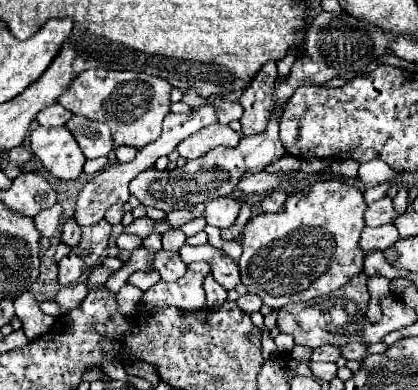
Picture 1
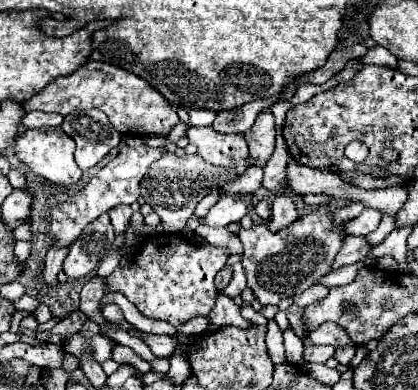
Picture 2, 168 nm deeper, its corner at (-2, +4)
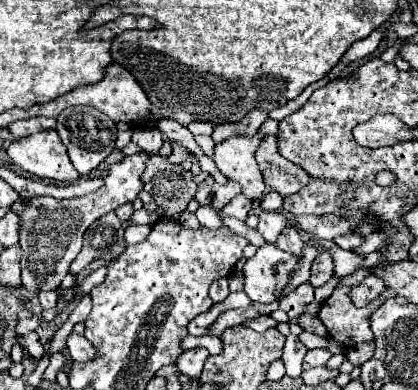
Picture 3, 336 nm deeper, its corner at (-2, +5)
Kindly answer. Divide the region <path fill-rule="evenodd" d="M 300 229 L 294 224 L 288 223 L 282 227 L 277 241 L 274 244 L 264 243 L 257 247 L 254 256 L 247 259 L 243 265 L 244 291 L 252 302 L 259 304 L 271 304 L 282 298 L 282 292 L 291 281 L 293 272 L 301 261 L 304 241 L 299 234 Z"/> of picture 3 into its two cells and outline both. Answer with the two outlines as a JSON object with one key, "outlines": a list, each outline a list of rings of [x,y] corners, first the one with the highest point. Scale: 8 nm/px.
{"outlines":[[[[286,224],[285,227],[282,227],[274,246],[277,246],[280,250],[301,256],[304,241],[301,239],[299,232],[300,229],[296,228],[294,224]]],[[[264,243],[257,247],[254,256],[247,259],[243,265],[244,275],[244,291],[252,302],[259,304],[271,304],[282,298],[282,292],[291,281],[293,272],[297,268],[301,256],[280,250],[277,246],[271,243]]]]}

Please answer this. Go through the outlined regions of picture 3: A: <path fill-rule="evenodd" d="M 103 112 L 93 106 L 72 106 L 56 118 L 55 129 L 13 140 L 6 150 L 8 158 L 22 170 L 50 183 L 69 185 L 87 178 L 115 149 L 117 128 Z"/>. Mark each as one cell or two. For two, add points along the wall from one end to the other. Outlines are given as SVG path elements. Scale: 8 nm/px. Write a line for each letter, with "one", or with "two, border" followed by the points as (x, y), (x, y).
A: two, border (53, 129), (65, 146), (71, 164), (81, 177)

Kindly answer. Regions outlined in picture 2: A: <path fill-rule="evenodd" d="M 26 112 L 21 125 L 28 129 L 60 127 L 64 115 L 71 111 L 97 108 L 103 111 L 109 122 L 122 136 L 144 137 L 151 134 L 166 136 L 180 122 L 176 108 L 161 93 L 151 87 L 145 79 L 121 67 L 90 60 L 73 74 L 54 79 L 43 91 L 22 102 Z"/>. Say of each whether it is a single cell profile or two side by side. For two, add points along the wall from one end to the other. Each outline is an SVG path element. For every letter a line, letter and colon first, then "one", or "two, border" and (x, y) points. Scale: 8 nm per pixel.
A: two, border (26, 112), (41, 110), (45, 112), (59, 112), (63, 116)

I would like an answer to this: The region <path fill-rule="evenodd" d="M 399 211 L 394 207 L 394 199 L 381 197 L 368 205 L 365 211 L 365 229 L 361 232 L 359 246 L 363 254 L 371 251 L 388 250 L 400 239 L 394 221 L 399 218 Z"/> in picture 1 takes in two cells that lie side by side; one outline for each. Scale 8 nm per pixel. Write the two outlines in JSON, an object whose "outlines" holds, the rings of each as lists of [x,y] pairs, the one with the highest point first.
{"outlines":[[[[381,197],[368,205],[365,211],[365,225],[367,227],[379,227],[387,223],[394,223],[399,218],[399,211],[394,207],[394,199]]],[[[387,223],[379,227],[366,226],[361,232],[359,246],[363,254],[371,254],[371,251],[390,249],[392,244],[399,239],[399,231],[394,223]]]]}

